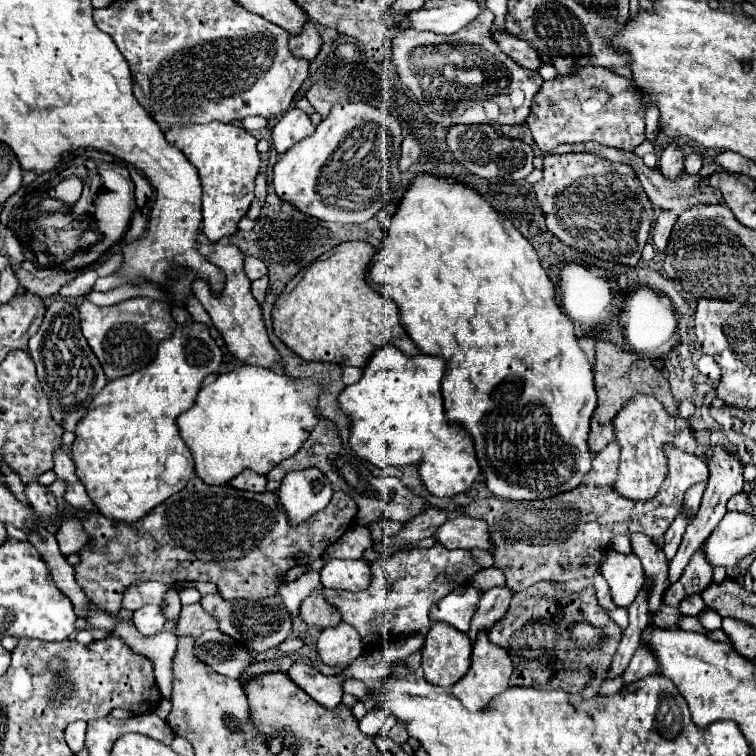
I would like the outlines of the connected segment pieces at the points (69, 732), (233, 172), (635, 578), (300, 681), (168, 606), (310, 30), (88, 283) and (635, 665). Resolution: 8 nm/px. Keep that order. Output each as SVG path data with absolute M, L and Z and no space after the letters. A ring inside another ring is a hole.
M74 722L66 728L66 742L72 748L72 752L80 752L84 748L84 734L86 734L86 722Z
M172 124L166 140L176 146L198 170L202 180L202 232L210 242L232 236L254 200L254 178L260 168L256 138L236 124Z
M606 550L600 560L600 574L606 578L610 596L620 608L628 608L644 586L644 570L634 554Z
M292 664L292 668L286 674L298 688L302 688L324 708L336 708L342 702L342 684L346 680L344 674L324 676L316 668L306 664Z
M170 588L164 596L164 604L162 604L162 614L166 616L168 622L174 622L174 626L178 624L178 614L180 614L180 598L178 598L178 590Z
M308 22L304 26L304 32L300 36L292 36L288 40L288 48L296 58L304 58L308 62L312 62L316 58L316 54L320 52L322 40L318 34L318 26L314 22Z
M86 270L82 274L78 274L74 280L66 282L58 294L60 296L66 296L66 298L80 298L80 296L86 296L90 290L92 290L92 284L96 282L98 274L94 270Z
M642 644L642 646L636 650L630 666L628 666L626 672L622 674L622 682L624 682L624 684L632 684L632 682L636 682L636 680L642 680L642 678L646 678L646 676L650 676L650 674L656 674L656 672L658 672L656 668L658 668L658 662L654 660L654 654Z

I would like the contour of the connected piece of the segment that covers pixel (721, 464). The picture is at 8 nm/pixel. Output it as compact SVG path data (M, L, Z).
M708 446L704 456L706 456L706 464L710 468L710 478L708 478L708 484L706 484L706 490L702 496L698 516L694 516L694 520L688 524L688 528L682 536L680 548L678 548L676 556L670 560L670 582L676 582L682 576L692 554L702 546L702 540L706 540L706 536L710 536L710 532L716 528L716 524L726 514L726 500L730 500L730 496L734 496L734 492L742 492L742 486L744 486L744 476L742 476L744 466L736 454L728 452L724 446Z

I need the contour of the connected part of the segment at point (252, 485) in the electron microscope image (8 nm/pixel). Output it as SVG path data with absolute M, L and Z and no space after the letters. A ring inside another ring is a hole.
M246 470L246 472L238 474L236 478L232 478L230 486L238 488L238 490L248 490L248 492L264 492L266 490L266 478Z

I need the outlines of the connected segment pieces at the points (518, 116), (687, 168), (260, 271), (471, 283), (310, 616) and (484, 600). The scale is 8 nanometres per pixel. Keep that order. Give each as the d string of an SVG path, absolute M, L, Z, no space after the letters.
M484 8L478 18L450 36L406 28L392 38L392 50L384 64L414 92L432 122L450 128L454 124L502 126L526 120L530 102L542 86L542 76L498 52L498 46L490 40L492 20L492 10Z
M690 154L690 156L686 156L686 162L684 162L684 172L688 174L688 176L692 176L692 174L698 174L700 172L700 168L702 168L702 156L700 154Z
M244 258L244 272L250 280L258 280L266 276L266 266L256 258Z
M416 176L402 198L398 212L392 218L392 226L388 230L388 244L379 249L374 256L370 278L378 284L384 296L388 296L392 302L398 304L402 326L408 332L408 336L414 340L414 344L420 348L420 352L430 356L440 356L446 360L446 372L442 380L446 418L450 424L458 424L472 436L476 458L484 472L488 490L498 498L538 500L538 498L550 498L550 496L576 488L582 476L590 470L590 462L592 462L592 454L588 450L586 440L588 440L590 418L596 408L594 374L592 374L590 362L586 360L586 354L578 348L572 320L556 306L554 284L550 282L544 268L540 266L536 250L512 226L512 222L500 216L498 212L494 212L492 206L484 198L480 198L480 194L476 194L472 188L466 188L464 184L456 184L436 176Z
M318 588L302 602L300 618L308 626L318 626L318 630L334 628L342 622L342 618L338 616L338 610L334 606L326 604L326 600L322 600L322 594L320 594Z
M492 588L482 594L468 630L472 642L476 642L480 632L490 630L498 620L506 616L510 600L512 600L512 592L508 588Z

